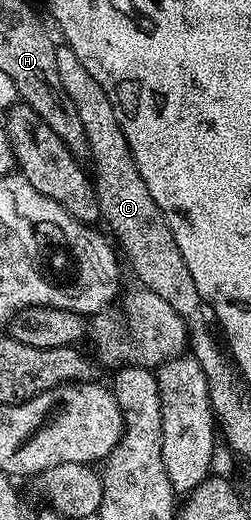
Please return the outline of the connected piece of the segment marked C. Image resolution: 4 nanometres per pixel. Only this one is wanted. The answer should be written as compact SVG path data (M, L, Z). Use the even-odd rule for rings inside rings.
M65 43L55 46L56 71L60 83L68 97L76 105L77 116L83 122L84 133L88 138L88 157L92 159L92 175L97 195L99 218L113 231L117 246L123 249L132 263L132 269L145 290L156 293L180 313L186 322L188 337L202 337L213 333L217 319L215 311L207 308L192 281L192 273L183 261L180 249L172 237L166 218L160 213L159 206L152 201L148 187L136 169L131 157L130 146L119 127L115 110L108 101L107 94L99 83L84 68L75 51Z

